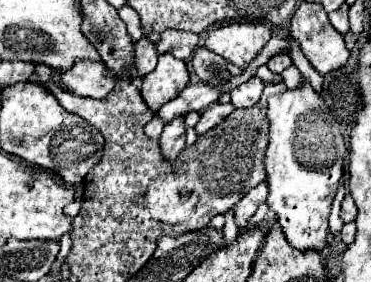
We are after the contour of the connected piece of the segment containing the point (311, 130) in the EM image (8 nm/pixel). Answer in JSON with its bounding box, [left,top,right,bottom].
[264,81,346,251]

